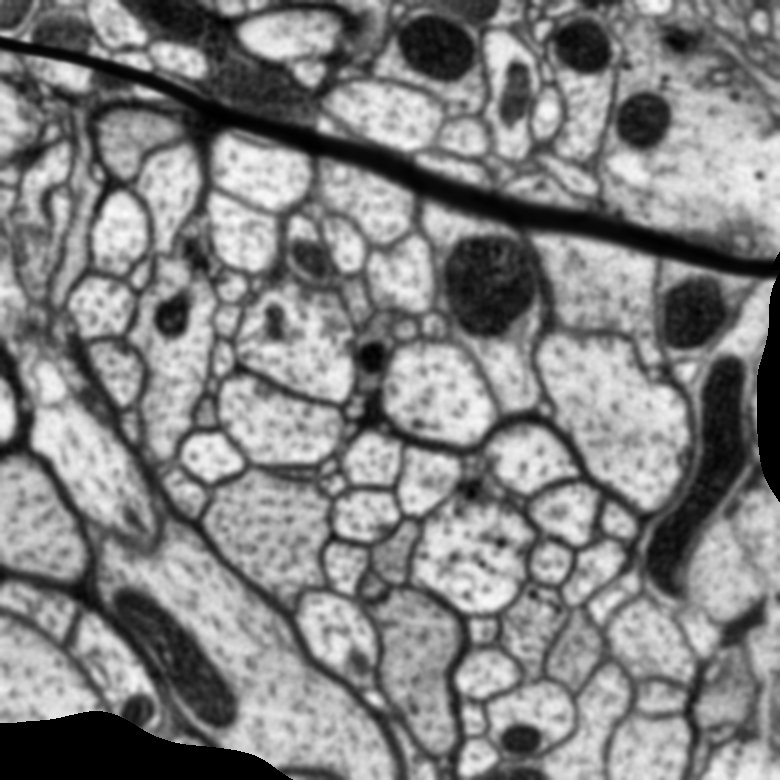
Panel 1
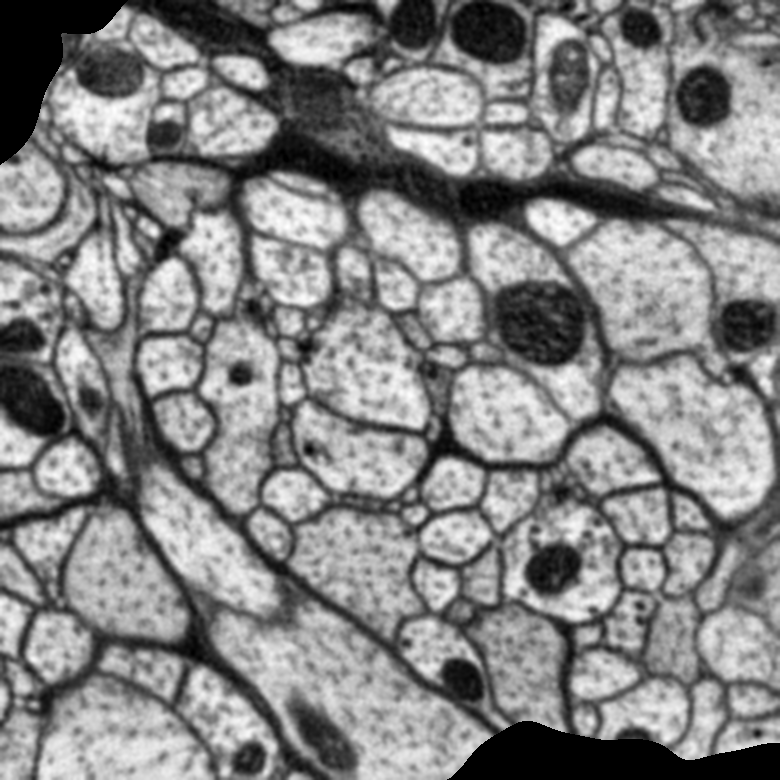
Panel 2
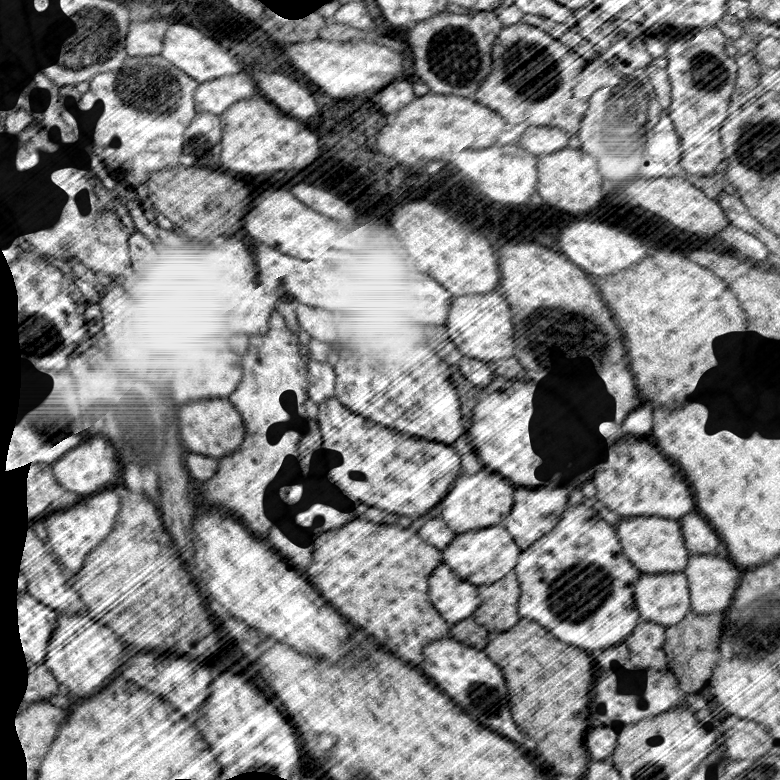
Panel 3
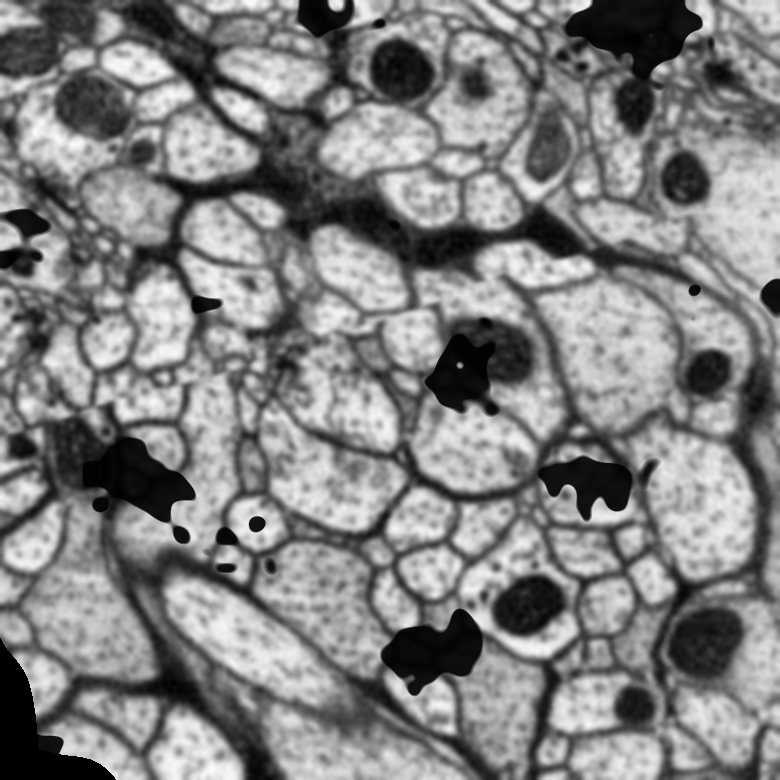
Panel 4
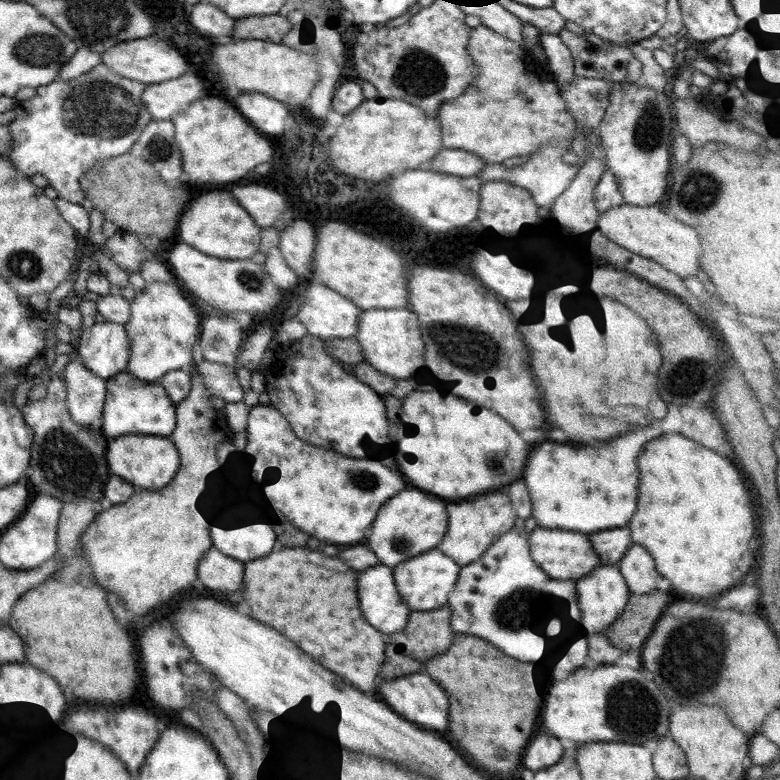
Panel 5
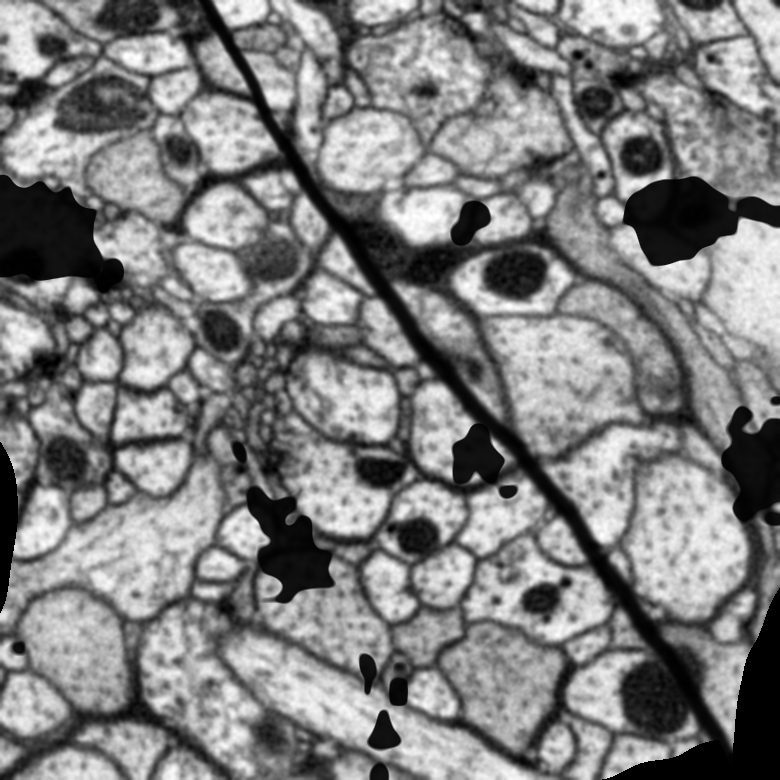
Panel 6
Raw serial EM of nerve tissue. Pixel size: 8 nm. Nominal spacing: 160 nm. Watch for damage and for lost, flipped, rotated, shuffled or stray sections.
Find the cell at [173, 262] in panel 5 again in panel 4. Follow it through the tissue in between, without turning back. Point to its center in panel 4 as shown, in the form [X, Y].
[252, 296]

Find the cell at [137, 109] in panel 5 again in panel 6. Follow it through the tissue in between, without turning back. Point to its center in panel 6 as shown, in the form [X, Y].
[56, 131]

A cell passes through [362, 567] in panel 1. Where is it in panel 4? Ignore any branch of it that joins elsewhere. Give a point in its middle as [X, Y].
[401, 614]

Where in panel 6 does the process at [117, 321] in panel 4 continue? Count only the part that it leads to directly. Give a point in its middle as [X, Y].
[100, 358]

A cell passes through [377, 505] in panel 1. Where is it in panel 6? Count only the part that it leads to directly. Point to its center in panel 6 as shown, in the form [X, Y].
[441, 579]

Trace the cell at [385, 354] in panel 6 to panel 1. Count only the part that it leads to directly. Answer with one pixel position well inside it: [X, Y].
[401, 277]

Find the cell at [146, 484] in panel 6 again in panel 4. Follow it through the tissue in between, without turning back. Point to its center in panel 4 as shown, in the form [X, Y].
[154, 450]

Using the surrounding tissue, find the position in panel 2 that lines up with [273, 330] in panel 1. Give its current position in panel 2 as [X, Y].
[343, 364]

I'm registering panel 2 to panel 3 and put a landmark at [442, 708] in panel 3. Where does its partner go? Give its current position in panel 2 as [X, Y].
[426, 694]

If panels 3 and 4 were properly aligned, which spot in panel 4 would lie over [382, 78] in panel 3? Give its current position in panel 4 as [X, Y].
[321, 84]

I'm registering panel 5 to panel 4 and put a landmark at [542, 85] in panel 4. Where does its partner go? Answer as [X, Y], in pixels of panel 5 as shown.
[552, 82]

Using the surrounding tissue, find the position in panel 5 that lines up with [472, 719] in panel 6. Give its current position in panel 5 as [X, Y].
[462, 726]

